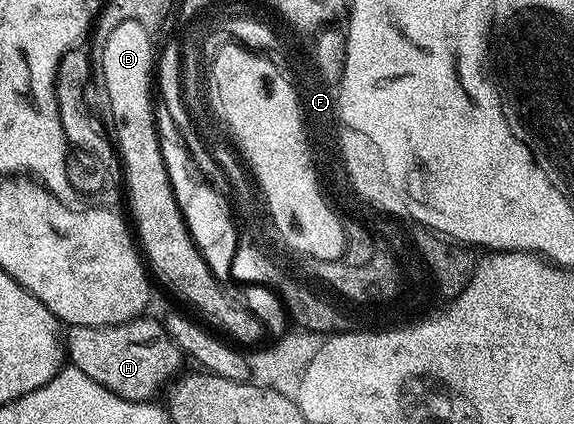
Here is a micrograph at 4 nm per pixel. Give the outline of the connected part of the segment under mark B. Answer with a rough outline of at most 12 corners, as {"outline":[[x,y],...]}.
{"outline":[[150,30],[105,44],[115,149],[156,284],[238,346],[260,319],[207,267],[175,199],[155,127]]}

